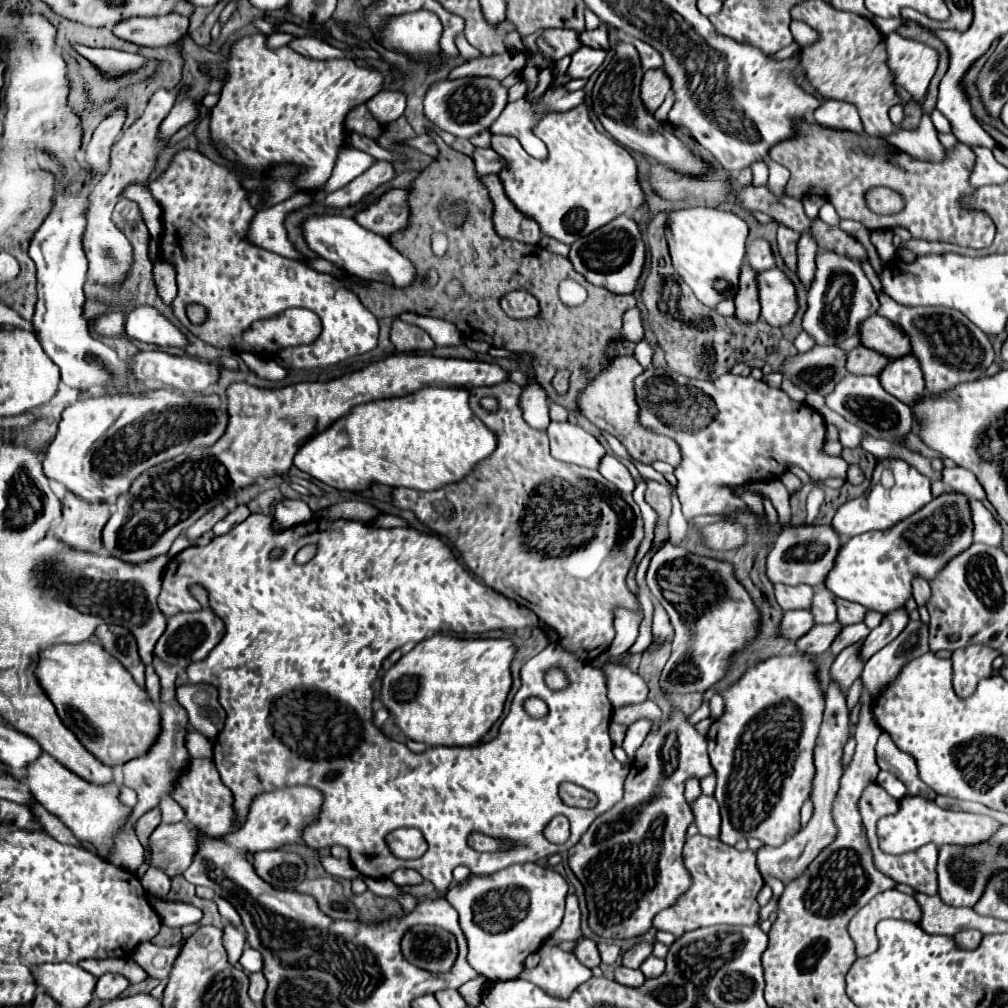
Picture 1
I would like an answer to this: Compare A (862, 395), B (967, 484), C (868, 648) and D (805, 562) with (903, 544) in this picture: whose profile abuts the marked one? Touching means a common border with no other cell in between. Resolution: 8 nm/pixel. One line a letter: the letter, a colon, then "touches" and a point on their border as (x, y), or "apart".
A: apart
B: touches (962, 494)
C: touches (893, 609)
D: touches (833, 563)

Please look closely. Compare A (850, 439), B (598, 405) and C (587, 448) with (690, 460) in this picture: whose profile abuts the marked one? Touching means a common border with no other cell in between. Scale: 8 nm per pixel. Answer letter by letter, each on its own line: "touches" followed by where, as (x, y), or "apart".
A: touches (822, 417)
B: touches (649, 429)
C: apart

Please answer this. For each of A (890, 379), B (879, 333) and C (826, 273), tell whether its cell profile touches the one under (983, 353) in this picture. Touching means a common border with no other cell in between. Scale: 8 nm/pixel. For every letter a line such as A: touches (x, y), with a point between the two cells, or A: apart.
A: touches (920, 369)
B: touches (898, 327)
C: touches (877, 302)

